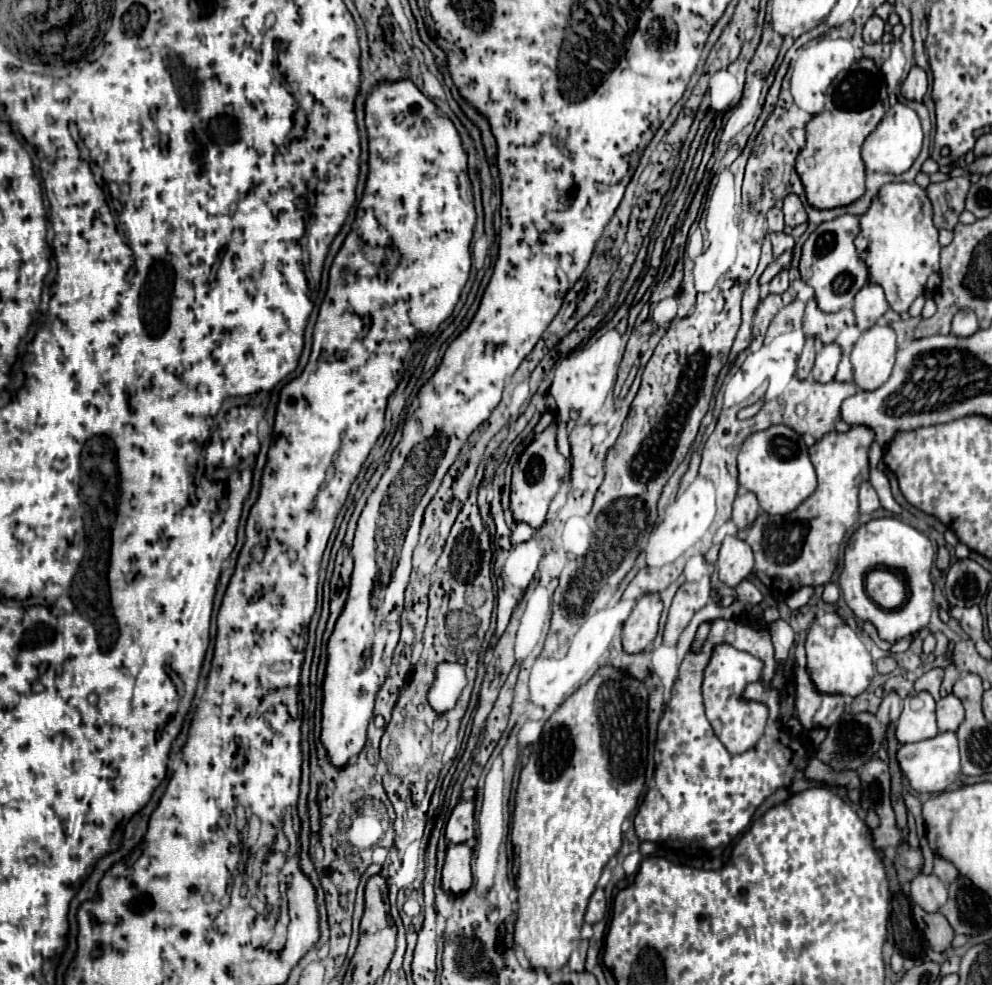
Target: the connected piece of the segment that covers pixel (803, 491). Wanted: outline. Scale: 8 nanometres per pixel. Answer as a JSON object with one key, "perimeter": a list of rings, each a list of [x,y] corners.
{"perimeter":[[[784,425],[752,433],[738,453],[738,485],[752,491],[768,515],[792,513],[816,489],[816,473],[802,437]]]}

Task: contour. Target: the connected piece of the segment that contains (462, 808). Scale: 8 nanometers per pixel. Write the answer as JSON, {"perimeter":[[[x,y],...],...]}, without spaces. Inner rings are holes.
{"perimeter":[[[462,801],[454,807],[446,823],[446,839],[454,845],[474,839],[474,801]]]}

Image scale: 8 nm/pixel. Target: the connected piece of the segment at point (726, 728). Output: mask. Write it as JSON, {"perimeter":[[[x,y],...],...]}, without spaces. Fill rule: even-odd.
{"perimeter":[[[720,643],[720,647],[712,651],[712,659],[708,661],[708,667],[704,669],[702,697],[704,697],[706,717],[712,723],[718,737],[738,733],[738,705],[746,705],[740,701],[740,695],[748,683],[760,681],[762,669],[764,669],[764,663],[758,657],[738,651],[734,647],[728,647],[728,643]]]}

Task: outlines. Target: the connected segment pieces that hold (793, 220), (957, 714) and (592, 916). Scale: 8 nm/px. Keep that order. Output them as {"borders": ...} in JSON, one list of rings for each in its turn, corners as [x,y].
{"borders":[[[[788,195],[784,199],[782,211],[784,211],[784,221],[788,227],[796,227],[800,223],[806,223],[806,211],[804,211],[804,205],[798,199],[798,195]]],[[[956,695],[942,697],[936,703],[936,721],[940,731],[956,731],[964,721],[964,707]]],[[[598,887],[592,897],[590,897],[590,903],[588,903],[588,909],[586,909],[586,915],[584,915],[584,921],[586,923],[598,923],[604,919],[604,913],[606,913],[606,899],[604,899],[604,891]]]]}

